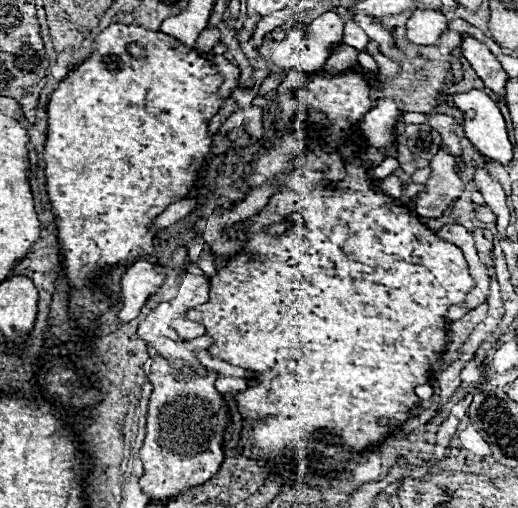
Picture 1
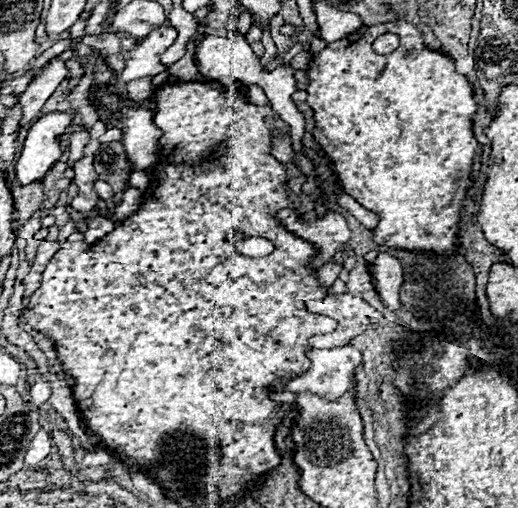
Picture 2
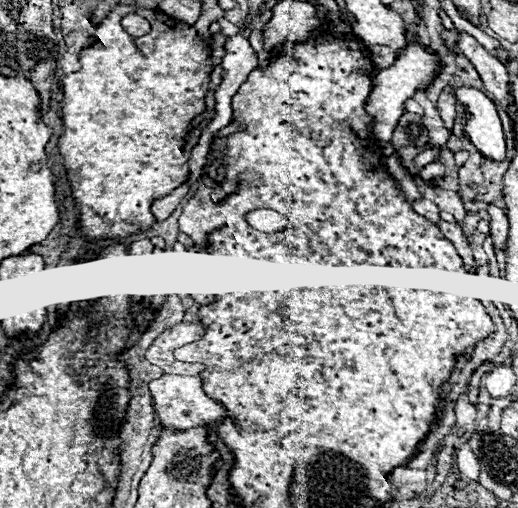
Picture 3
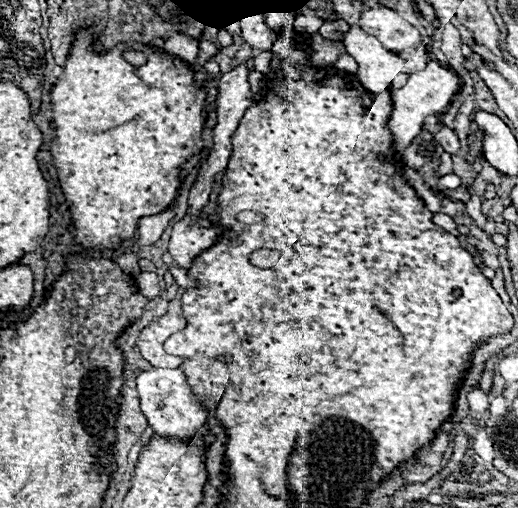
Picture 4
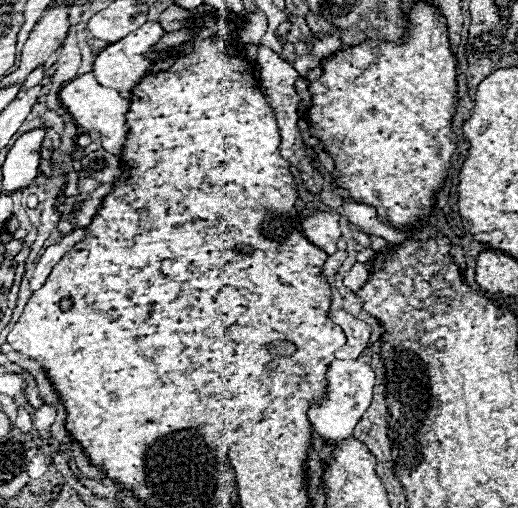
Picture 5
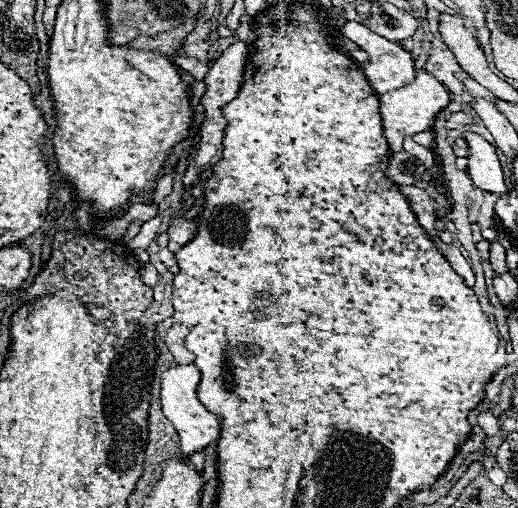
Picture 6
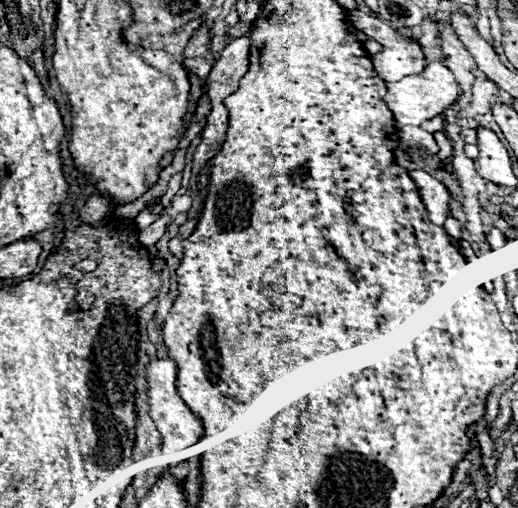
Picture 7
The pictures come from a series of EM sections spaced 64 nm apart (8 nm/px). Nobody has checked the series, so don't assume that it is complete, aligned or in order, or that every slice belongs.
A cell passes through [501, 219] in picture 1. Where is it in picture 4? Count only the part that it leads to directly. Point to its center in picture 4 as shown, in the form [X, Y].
[517, 256]

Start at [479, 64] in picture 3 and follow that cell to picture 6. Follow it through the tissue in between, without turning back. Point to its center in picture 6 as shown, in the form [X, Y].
[505, 137]

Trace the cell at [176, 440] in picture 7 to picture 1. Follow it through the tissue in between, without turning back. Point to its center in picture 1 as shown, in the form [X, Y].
[182, 357]

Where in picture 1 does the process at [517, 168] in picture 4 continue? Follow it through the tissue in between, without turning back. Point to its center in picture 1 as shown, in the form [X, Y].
[484, 125]

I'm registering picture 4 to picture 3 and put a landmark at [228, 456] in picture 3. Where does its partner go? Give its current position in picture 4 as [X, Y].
[229, 429]

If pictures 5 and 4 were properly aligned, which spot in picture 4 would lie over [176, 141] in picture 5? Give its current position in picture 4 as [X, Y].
[334, 152]

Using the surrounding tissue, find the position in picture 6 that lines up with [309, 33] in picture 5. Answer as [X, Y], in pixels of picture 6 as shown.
[194, 32]

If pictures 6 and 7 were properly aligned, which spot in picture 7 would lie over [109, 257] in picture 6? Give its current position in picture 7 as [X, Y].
[118, 249]

